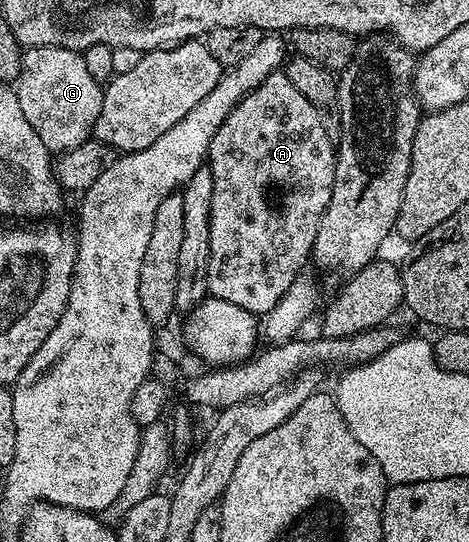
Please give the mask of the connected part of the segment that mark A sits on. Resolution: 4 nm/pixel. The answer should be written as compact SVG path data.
M285 74L269 75L267 81L263 81L250 95L244 95L234 105L229 116L223 121L223 125L219 125L207 156L207 165L212 169L215 181L215 193L211 197L211 249L209 250L209 267L205 271L205 280L209 286L208 294L212 298L231 301L231 305L239 305L239 309L247 309L258 317L268 315L271 309L275 309L275 305L279 305L279 301L291 289L298 275L306 270L305 262L310 262L313 242L317 236L321 218L331 201L336 164L335 145L327 137L327 129L323 129L321 114L317 112L315 105L311 105L311 101L307 101L307 97L303 97L303 93L299 93L299 89L295 89L295 85L291 85L291 81Z

